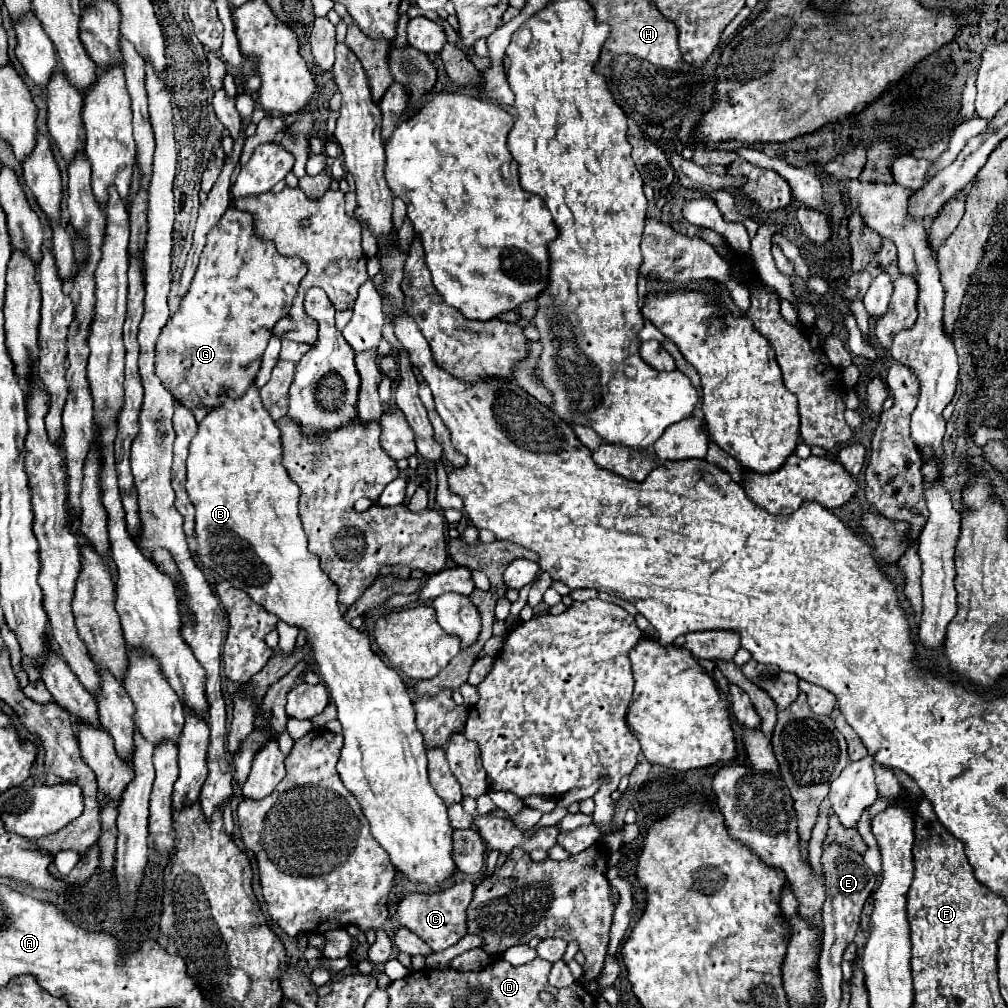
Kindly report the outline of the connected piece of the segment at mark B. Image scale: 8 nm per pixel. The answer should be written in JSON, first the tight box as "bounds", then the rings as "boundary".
{"bounds":[186,384,456,890],"boundary":[[[252,384],[244,396],[236,400],[226,398],[224,404],[210,410],[198,426],[200,430],[190,444],[186,492],[196,508],[196,542],[200,560],[206,568],[216,570],[224,580],[244,590],[264,610],[278,616],[278,620],[306,632],[306,642],[312,648],[318,674],[336,704],[338,720],[342,724],[344,748],[336,766],[342,784],[360,802],[362,812],[370,822],[372,836],[386,850],[398,874],[410,882],[428,884],[430,890],[440,888],[440,884],[456,872],[456,864],[452,860],[454,828],[450,826],[444,800],[428,782],[426,750],[422,734],[414,722],[416,714],[412,698],[408,696],[400,674],[372,652],[370,638],[344,620],[344,614],[338,608],[338,586],[320,570],[316,554],[310,554],[306,548],[306,534],[298,516],[300,488],[290,480],[280,462],[280,430],[262,406],[260,390]]]}

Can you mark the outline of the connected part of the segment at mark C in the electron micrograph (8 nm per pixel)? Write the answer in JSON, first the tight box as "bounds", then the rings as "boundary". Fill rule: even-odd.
{"bounds":[398,882,474,952],"boundary":[[[460,882],[452,888],[446,888],[436,894],[406,894],[398,902],[398,922],[418,934],[430,948],[432,952],[442,952],[448,946],[454,946],[460,938],[468,934],[466,928],[466,910],[472,902],[472,892],[474,884],[472,882]]]}

